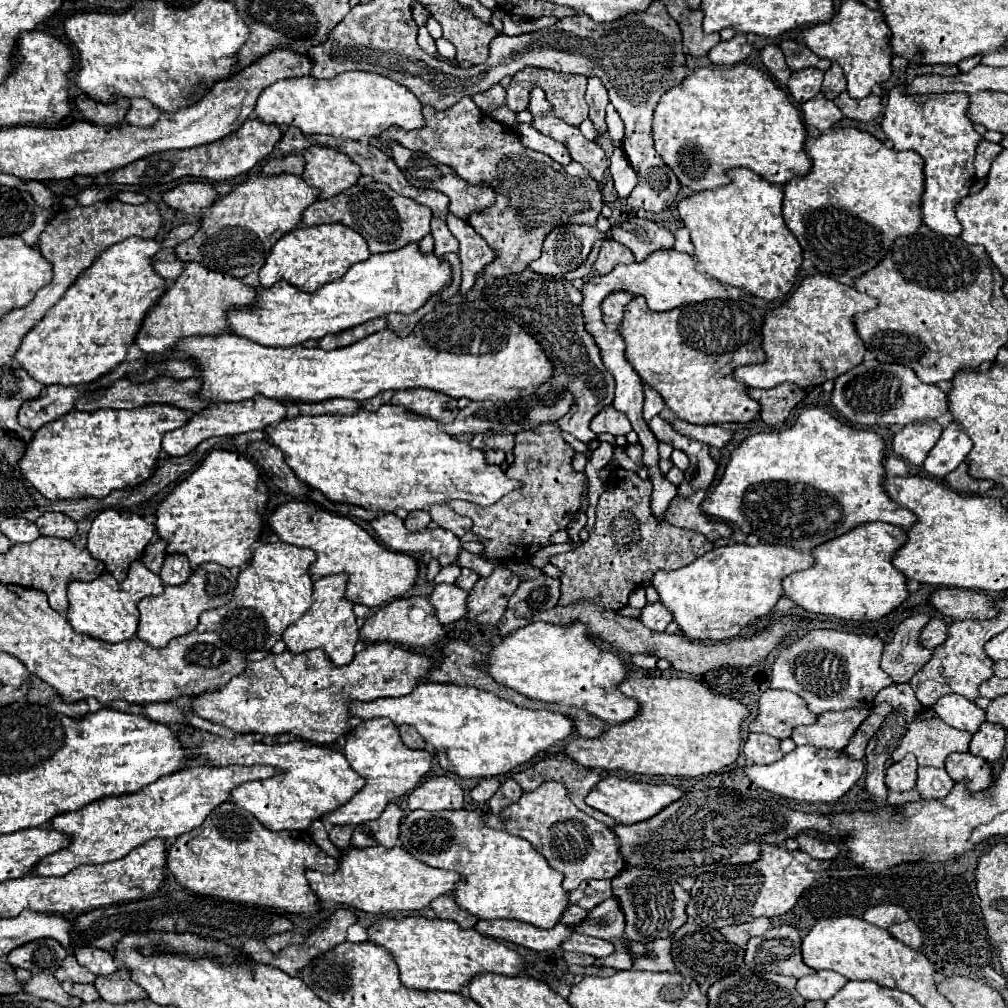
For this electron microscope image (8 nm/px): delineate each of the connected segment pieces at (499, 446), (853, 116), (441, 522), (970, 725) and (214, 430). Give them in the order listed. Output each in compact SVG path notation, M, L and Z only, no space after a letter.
M486 432L486 434L474 434L470 446L478 448L478 450L504 450L504 452L510 452L512 446L514 446L514 438L512 434L504 434L504 432L498 432L498 434L492 434L492 432Z
M842 92L838 98L834 98L834 104L842 110L842 114L850 120L858 120L858 122L870 122L874 118L880 116L882 110L882 100L874 94L862 98L862 100L854 100L848 96L848 92Z
M438 504L436 508L430 508L430 516L440 528L454 532L458 538L462 538L472 528L472 520L470 518L464 518L464 516L456 514L446 504Z
M958 694L940 696L934 704L934 712L952 728L968 730L972 734L978 732L980 724L986 720L986 712L982 708Z
M254 396L250 400L240 400L240 402L216 402L216 404L210 404L208 408L204 408L202 412L194 414L186 426L168 432L162 440L162 448L170 456L186 456L186 454L194 452L194 448L208 438L236 436L236 434L250 432L250 430L264 430L272 424L278 424L284 418L286 418L286 404L282 404L278 400L268 400L264 396Z

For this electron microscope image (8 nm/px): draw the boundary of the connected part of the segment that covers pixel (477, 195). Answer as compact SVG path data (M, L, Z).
M390 144L392 150L392 158L398 164L398 168L404 172L406 180L416 186L416 188L430 188L430 190L438 190L442 194L446 194L450 198L450 212L462 220L468 220L470 214L474 212L482 212L488 206L492 206L496 202L496 194L492 190L490 184L476 184L470 186L466 180L462 180L452 168L438 164L436 160L432 160L430 156L424 156L424 152L412 152L400 144Z

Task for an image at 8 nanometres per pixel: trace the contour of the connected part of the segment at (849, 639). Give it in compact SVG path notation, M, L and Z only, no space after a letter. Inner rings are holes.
M810 630L808 634L792 642L788 648L784 648L780 656L776 658L772 668L772 688L796 692L808 702L808 708L814 714L838 712L848 708L872 708L874 696L882 688L894 684L892 678L880 668L882 648L884 648L884 642L876 636L850 634L850 632L838 632L838 630Z

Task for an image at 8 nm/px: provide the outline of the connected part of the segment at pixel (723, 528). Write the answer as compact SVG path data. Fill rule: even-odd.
M702 488L702 490L692 492L688 498L672 500L672 504L668 506L668 512L666 512L666 520L672 526L696 530L696 532L704 534L710 542L716 542L718 538L732 536L730 524L720 522L720 520L714 522L710 516L706 516L700 510L700 502L706 498L706 494L708 494L708 488Z

